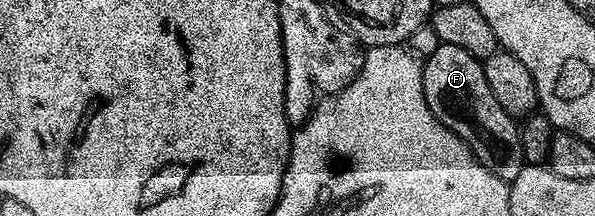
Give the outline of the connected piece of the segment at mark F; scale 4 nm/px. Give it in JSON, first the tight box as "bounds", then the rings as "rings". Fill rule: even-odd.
{"bounds":[423,44,524,183],"rings":[[[440,44],[436,51],[423,61],[423,86],[425,103],[441,124],[449,127],[467,144],[477,160],[504,183],[517,179],[524,167],[520,126],[516,118],[493,99],[489,83],[485,83],[483,61],[461,51],[461,47]]]}

